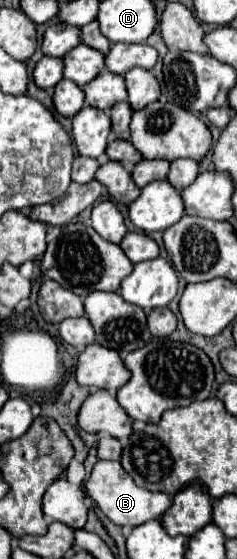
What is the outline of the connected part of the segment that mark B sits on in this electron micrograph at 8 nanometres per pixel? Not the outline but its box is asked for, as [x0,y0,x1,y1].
[86,460,172,526]

